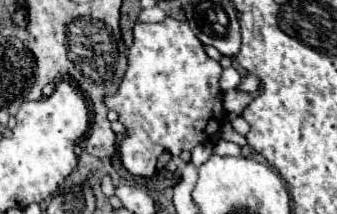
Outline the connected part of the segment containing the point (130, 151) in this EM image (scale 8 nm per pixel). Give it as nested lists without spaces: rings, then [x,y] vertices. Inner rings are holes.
[[[171,16],[155,24],[135,24],[127,62],[129,70],[153,70],[153,74],[129,78],[129,70],[125,70],[121,86],[115,94],[105,98],[105,106],[119,114],[119,122],[127,130],[119,146],[123,168],[133,176],[147,178],[155,174],[157,158],[163,152],[179,156],[183,150],[193,150],[219,132],[223,114],[223,92],[219,88],[221,66],[205,54],[205,46],[189,24]]]

